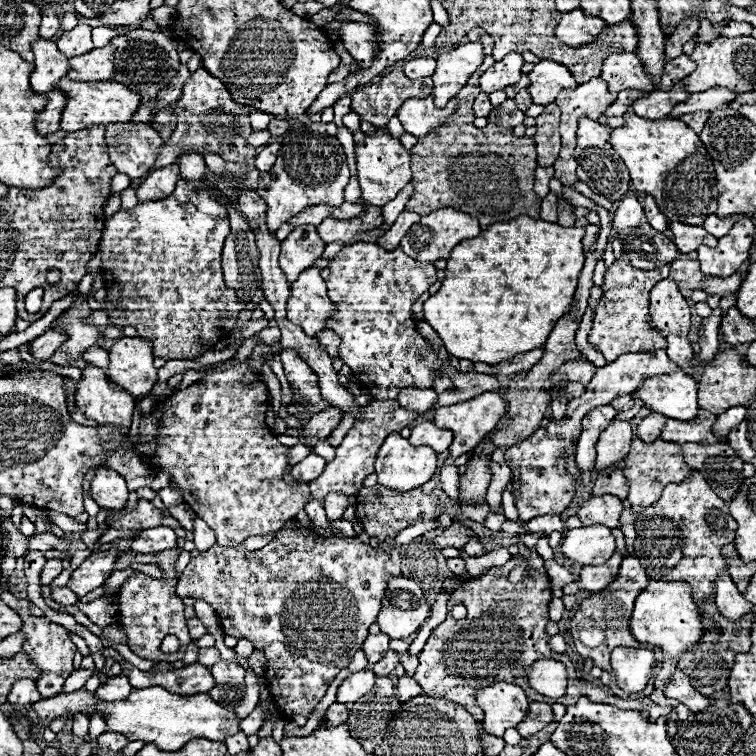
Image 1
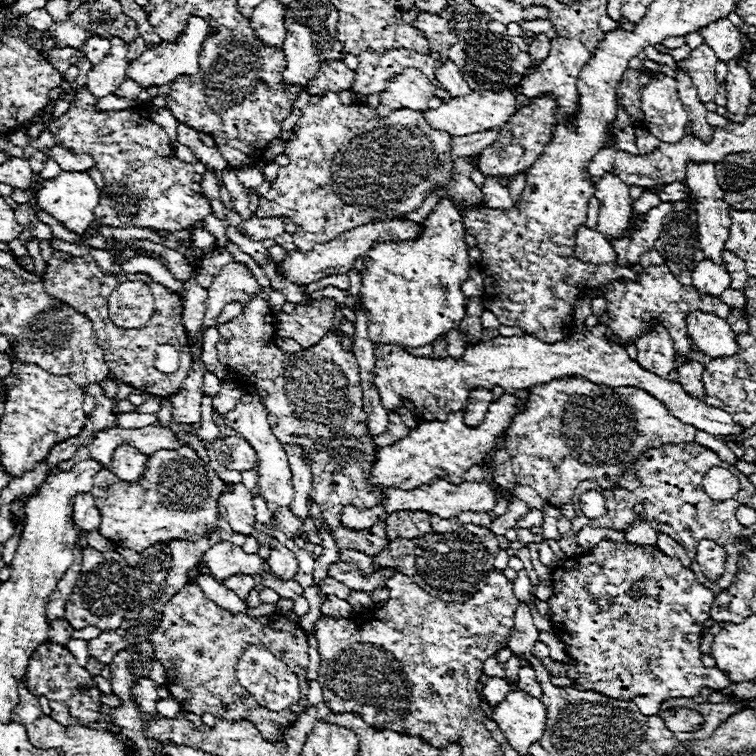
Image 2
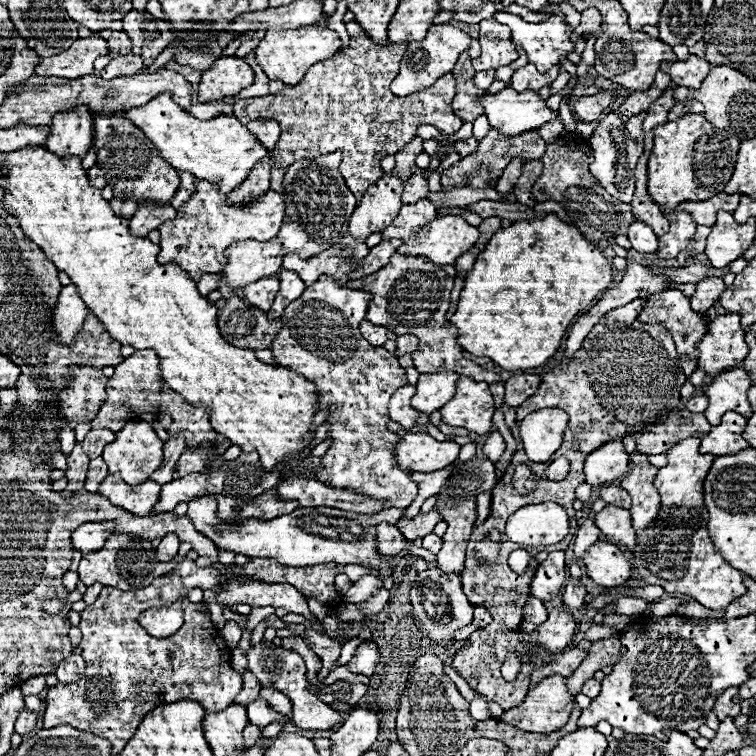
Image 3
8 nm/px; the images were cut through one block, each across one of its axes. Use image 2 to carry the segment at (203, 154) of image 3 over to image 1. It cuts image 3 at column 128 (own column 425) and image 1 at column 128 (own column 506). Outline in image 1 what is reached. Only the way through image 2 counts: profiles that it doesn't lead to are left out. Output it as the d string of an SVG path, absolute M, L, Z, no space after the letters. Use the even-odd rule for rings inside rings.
M62 78L56 82L56 90L66 94L66 106L60 120L60 130L66 132L78 132L94 124L118 124L118 122L130 122L132 114L140 106L140 96L132 94L126 86L120 82L68 82L68 78Z

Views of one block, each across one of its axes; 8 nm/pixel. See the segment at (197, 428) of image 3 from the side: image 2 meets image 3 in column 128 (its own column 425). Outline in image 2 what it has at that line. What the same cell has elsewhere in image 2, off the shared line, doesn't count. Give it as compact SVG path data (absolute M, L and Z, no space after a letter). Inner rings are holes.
M598 324L590 328L588 334L572 334L562 342L554 344L544 344L534 336L498 336L478 342L476 346L468 346L458 360L450 356L438 360L430 356L412 356L400 346L374 344L374 384L378 388L380 402L388 412L400 408L402 402L410 402L414 406L414 412L422 416L420 420L444 422L448 414L464 410L470 400L470 392L476 388L492 390L494 386L502 386L506 394L516 394L516 390L528 390L530 386L544 384L556 378L582 376L590 382L614 388L634 386L640 390L648 390L648 394L660 398L660 402L664 402L672 410L672 414L676 414L676 418L712 436L740 436L746 430L744 426L738 426L728 412L686 394L678 382L670 382L644 370L636 360L628 358L626 350L620 344L606 340L604 334L606 326Z

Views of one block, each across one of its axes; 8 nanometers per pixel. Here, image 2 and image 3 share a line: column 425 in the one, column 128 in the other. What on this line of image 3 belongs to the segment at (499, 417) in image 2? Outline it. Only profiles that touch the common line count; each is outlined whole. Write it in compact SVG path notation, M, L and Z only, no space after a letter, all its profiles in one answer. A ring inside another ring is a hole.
M128 422L116 434L114 442L106 444L102 458L108 464L110 474L118 472L124 478L124 482L128 482L130 486L136 486L140 482L146 482L150 478L150 474L160 468L160 464L162 464L162 440L156 436L150 422Z

